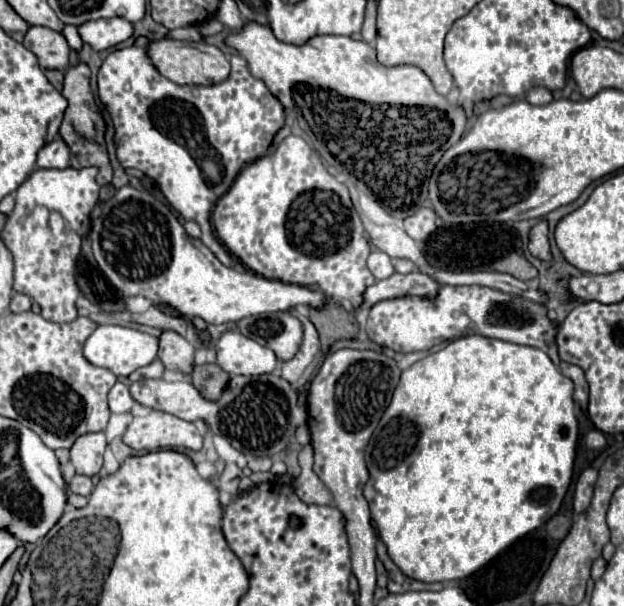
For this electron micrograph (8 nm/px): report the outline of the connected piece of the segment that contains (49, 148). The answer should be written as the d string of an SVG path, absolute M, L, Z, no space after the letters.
M57 137L43 145L37 157L37 167L53 167L53 169L65 169L69 167L69 147L67 143Z

